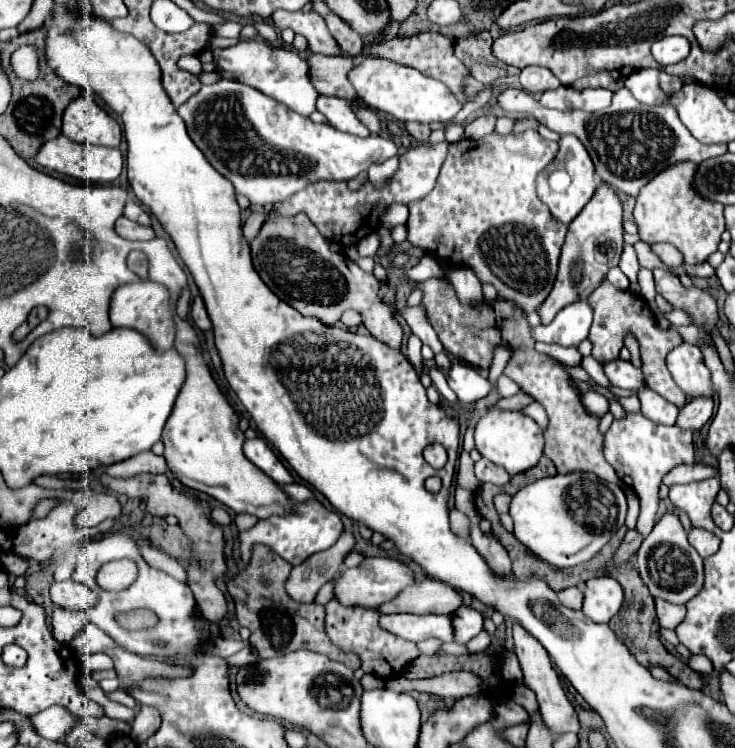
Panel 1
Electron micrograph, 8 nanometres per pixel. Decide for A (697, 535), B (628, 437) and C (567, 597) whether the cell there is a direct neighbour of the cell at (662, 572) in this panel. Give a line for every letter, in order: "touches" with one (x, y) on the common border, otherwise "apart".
A: touches (693, 546)
B: touches (650, 531)
C: apart

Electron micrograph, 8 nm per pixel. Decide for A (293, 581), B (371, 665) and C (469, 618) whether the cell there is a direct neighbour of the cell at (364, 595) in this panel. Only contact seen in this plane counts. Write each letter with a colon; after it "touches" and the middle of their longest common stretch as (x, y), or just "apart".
A: touches (338, 573)
B: touches (353, 606)
C: apart

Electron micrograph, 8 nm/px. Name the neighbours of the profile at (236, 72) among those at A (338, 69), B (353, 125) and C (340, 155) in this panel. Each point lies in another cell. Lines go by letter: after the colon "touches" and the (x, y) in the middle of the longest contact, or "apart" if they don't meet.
A: touches (309, 76)
B: touches (316, 102)
C: touches (266, 95)

